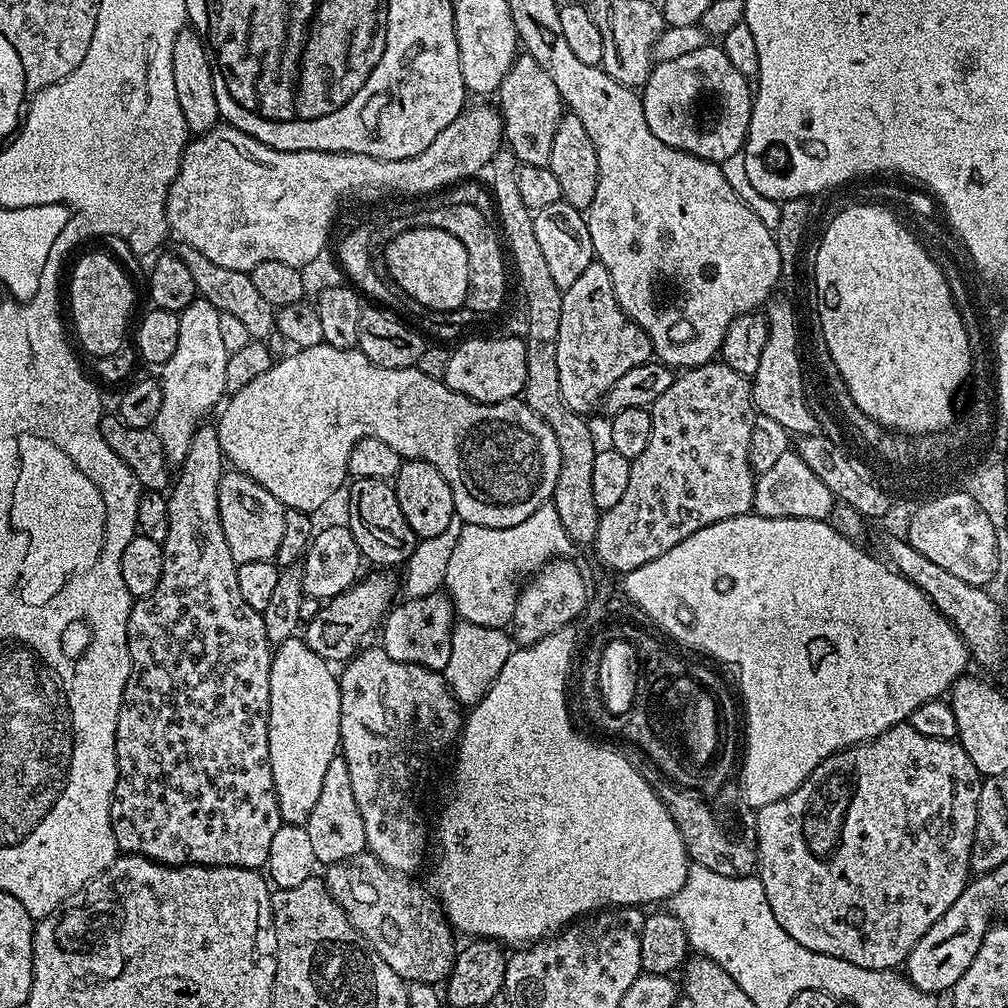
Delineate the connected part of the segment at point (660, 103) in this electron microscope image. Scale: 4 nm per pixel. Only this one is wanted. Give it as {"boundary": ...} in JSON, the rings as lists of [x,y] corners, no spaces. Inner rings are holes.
{"boundary":[[[709,42],[703,48],[674,58],[671,62],[657,63],[648,75],[648,81],[642,86],[642,99],[646,126],[650,126],[658,142],[666,142],[666,146],[674,146],[674,150],[694,154],[698,158],[709,160],[711,164],[723,165],[724,160],[730,158],[730,154],[738,154],[743,149],[750,126],[754,88],[749,77],[734,70],[723,47],[716,45],[715,48],[714,44]]]}

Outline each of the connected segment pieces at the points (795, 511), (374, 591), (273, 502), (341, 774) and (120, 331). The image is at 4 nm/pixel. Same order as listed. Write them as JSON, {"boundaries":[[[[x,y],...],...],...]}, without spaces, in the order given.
{"boundaries":[[[[789,450],[770,466],[770,470],[755,477],[753,504],[755,515],[766,518],[806,518],[807,520],[828,520],[834,512],[832,491],[806,466],[806,462],[794,450]]],[[[387,571],[376,572],[357,579],[356,583],[351,584],[342,594],[323,601],[318,614],[314,614],[314,618],[303,625],[302,639],[306,642],[306,646],[310,646],[310,650],[314,650],[314,654],[318,654],[318,658],[329,662],[351,660],[361,647],[360,639],[367,632],[375,633],[378,625],[388,615],[396,588],[388,581],[388,576],[384,573]]],[[[235,470],[225,471],[218,486],[218,514],[222,522],[222,534],[226,534],[226,546],[230,546],[230,554],[237,562],[237,565],[246,562],[266,562],[275,561],[278,554],[278,545],[282,543],[282,522],[284,521],[284,505],[270,494],[254,478]]],[[[337,754],[330,766],[326,766],[322,791],[318,793],[318,802],[314,805],[314,810],[310,810],[310,818],[304,828],[306,833],[310,834],[317,865],[327,866],[342,862],[367,849],[366,826],[362,826],[362,814],[358,814],[358,802],[354,802],[350,769],[347,768],[343,756]]],[[[88,252],[72,268],[72,281],[67,281],[66,296],[72,303],[72,324],[80,344],[92,358],[114,354],[114,350],[125,347],[124,335],[129,335],[128,319],[136,304],[136,292],[132,280],[124,268],[112,256],[104,252]]]]}

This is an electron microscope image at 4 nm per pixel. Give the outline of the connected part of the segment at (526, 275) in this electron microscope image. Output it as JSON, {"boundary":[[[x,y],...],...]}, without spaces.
{"boundary":[[[501,150],[494,154],[486,169],[487,187],[494,201],[499,231],[510,257],[511,267],[516,267],[516,280],[524,291],[524,332],[522,339],[526,346],[526,382],[522,399],[524,403],[545,420],[558,438],[560,451],[560,469],[558,482],[550,503],[557,508],[558,515],[565,527],[566,534],[573,545],[591,545],[598,530],[602,513],[594,502],[594,490],[590,487],[594,458],[598,443],[592,437],[592,428],[581,413],[570,410],[562,398],[562,385],[558,382],[558,326],[564,317],[562,298],[564,293],[550,274],[546,257],[542,254],[538,237],[534,234],[533,213],[522,202],[518,191],[516,169],[518,161],[510,150]]]}

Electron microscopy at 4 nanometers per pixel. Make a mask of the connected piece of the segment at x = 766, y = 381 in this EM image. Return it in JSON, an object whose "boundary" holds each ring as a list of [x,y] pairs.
{"boundary":[[[769,303],[766,308],[768,317],[768,337],[766,346],[762,349],[762,359],[758,361],[756,375],[751,377],[753,406],[759,415],[774,418],[774,422],[784,427],[790,434],[797,437],[810,436],[817,431],[816,416],[804,397],[804,372],[800,369],[800,324],[796,321],[796,312],[788,304]]]}

